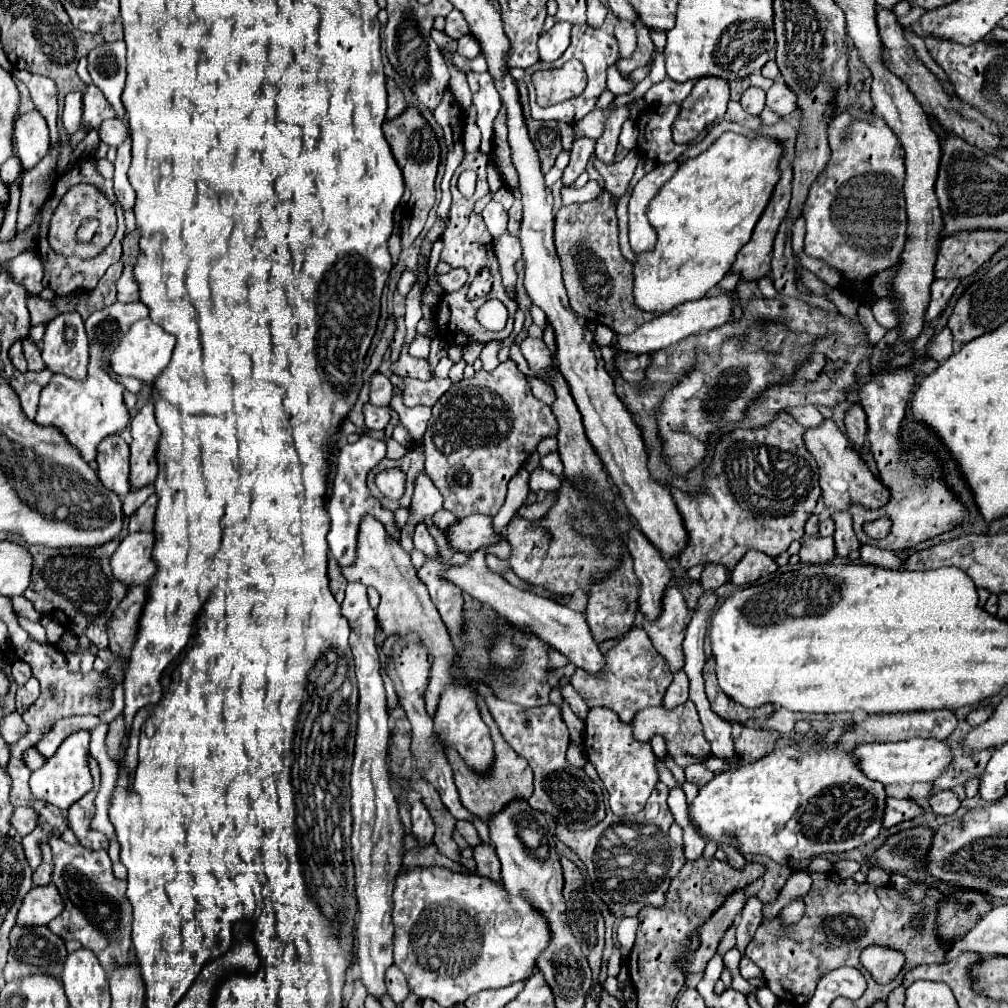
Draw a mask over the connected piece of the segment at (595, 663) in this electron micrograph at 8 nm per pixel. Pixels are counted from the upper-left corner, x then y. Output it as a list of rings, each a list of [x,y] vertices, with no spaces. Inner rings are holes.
[[[484,549],[474,551],[466,565],[454,565],[448,571],[444,571],[442,575],[444,575],[444,579],[456,583],[462,591],[472,595],[474,599],[478,599],[482,605],[486,605],[486,607],[494,609],[498,615],[506,617],[510,623],[520,625],[520,627],[528,627],[542,641],[546,641],[556,651],[566,655],[570,659],[570,663],[574,663],[576,667],[582,667],[582,669],[586,669],[590,673],[596,673],[596,671],[600,671],[604,667],[604,655],[600,653],[598,643],[590,635],[590,629],[586,625],[584,613],[572,611],[570,607],[566,607],[562,603],[556,603],[550,597],[512,587],[504,577],[492,573],[486,567]]]

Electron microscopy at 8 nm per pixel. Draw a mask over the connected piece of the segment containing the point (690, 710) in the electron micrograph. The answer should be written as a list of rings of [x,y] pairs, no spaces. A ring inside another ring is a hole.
[[[686,701],[684,705],[678,705],[676,709],[664,709],[664,707],[650,707],[650,709],[642,709],[634,721],[634,737],[638,741],[650,741],[652,735],[662,735],[668,743],[668,751],[674,757],[674,761],[686,769],[692,763],[704,763],[710,757],[710,745],[708,739],[702,733],[702,725],[698,721],[698,713],[696,707],[692,705],[692,701]]]

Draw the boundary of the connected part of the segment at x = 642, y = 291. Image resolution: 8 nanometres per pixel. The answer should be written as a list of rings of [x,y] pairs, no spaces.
[[[724,133],[704,153],[682,163],[676,175],[660,189],[648,207],[648,219],[658,233],[652,253],[640,253],[634,263],[634,301],[640,309],[652,313],[668,313],[684,301],[700,299],[730,269],[736,253],[748,243],[756,221],[766,209],[776,183],[780,181],[780,157],[784,143],[774,137],[746,137]]]

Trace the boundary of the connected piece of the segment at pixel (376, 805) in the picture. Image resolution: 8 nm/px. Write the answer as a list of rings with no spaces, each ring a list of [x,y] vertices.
[[[348,583],[346,597],[342,601],[342,615],[350,621],[352,627],[352,653],[356,663],[356,679],[360,689],[360,705],[358,705],[358,735],[354,749],[354,765],[352,765],[352,859],[356,865],[356,897],[360,907],[360,921],[356,929],[358,939],[358,965],[360,979],[366,985],[368,993],[376,999],[386,993],[384,987],[384,971],[394,963],[392,961],[392,887],[396,871],[400,869],[404,853],[404,825],[400,821],[398,805],[394,793],[390,789],[388,775],[388,743],[390,743],[390,727],[388,727],[388,707],[384,683],[380,677],[380,659],[376,651],[376,613],[368,605],[366,587]]]

